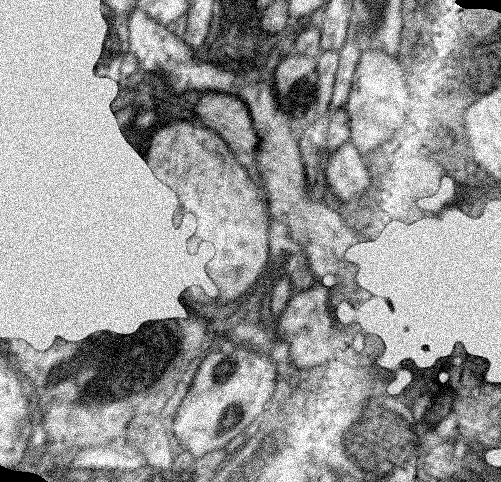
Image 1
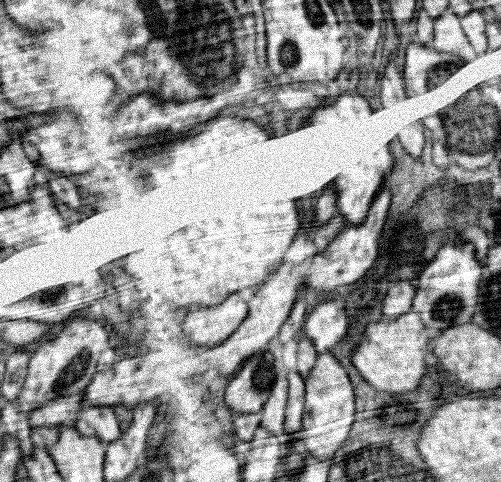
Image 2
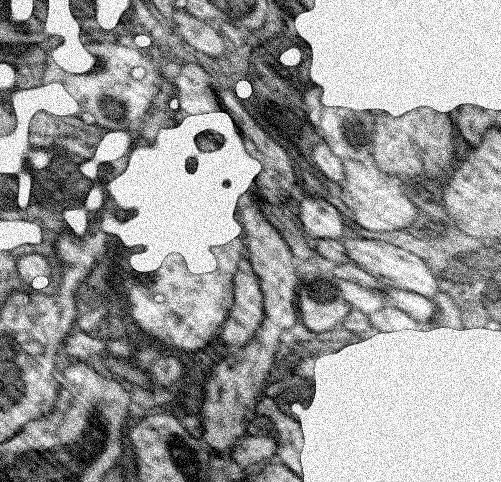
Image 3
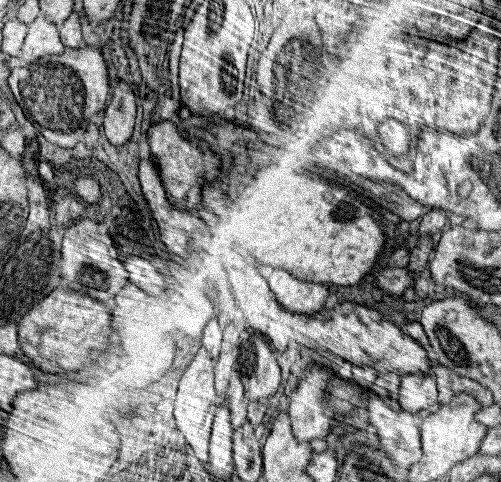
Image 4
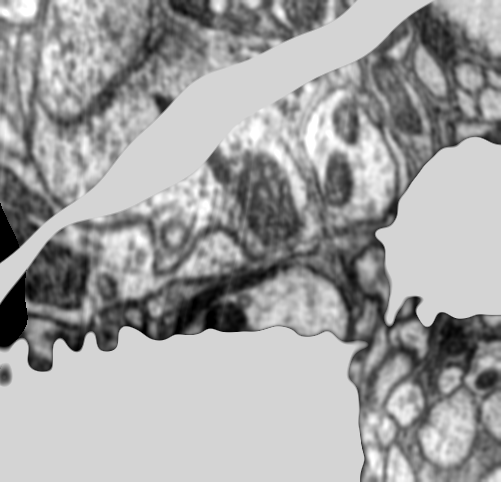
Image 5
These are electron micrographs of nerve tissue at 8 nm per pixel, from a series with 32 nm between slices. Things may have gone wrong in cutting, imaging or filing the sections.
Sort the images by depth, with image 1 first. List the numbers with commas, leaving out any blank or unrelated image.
1, 2, 3, 4, 5

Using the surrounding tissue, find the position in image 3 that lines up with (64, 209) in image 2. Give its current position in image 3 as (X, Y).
(91, 363)

